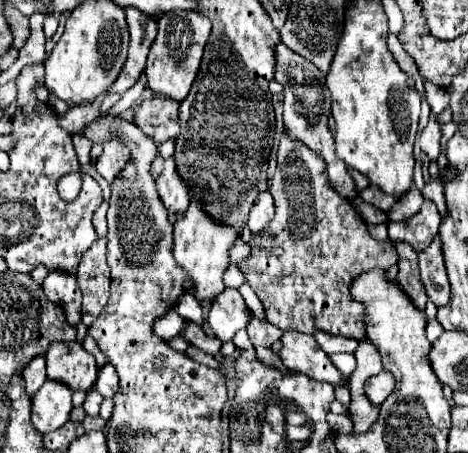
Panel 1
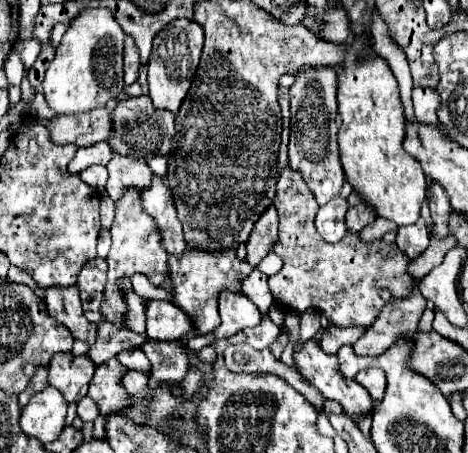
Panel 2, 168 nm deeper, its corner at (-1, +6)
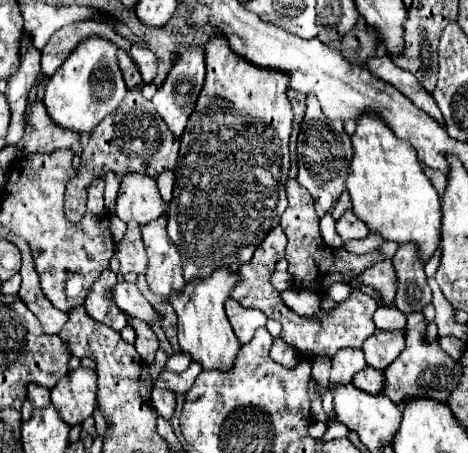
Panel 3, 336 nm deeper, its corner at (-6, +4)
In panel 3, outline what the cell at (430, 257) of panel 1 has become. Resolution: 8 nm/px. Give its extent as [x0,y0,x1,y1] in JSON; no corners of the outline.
[424,167,446,195]

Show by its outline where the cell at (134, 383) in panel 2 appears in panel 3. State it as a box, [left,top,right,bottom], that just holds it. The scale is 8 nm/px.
[150,387,176,421]

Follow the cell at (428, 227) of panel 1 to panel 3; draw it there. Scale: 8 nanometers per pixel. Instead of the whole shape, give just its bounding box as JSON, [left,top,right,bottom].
[392,243,432,315]

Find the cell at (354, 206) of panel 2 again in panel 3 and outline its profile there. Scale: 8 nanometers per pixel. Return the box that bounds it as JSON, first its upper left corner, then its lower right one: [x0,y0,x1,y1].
[336,209,368,241]

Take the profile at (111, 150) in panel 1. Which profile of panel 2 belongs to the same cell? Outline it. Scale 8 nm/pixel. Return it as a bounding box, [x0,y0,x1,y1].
[105,153,153,201]

